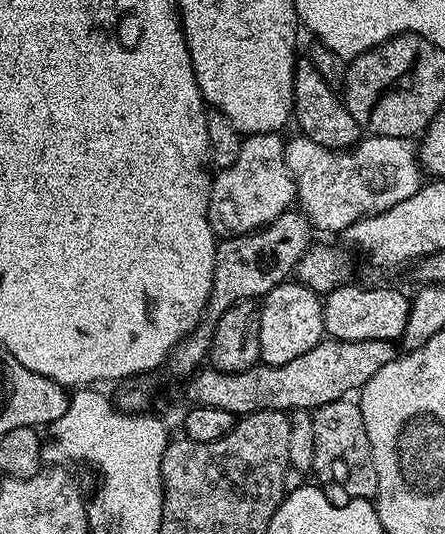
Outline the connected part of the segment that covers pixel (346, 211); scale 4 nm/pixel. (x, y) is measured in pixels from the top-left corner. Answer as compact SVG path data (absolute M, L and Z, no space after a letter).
M295 135L286 141L286 166L296 186L297 208L306 214L315 230L327 229L330 233L341 234L361 217L373 217L375 213L396 207L396 203L404 203L404 199L412 199L424 184L424 170L415 142L408 137L366 135L351 148L329 149L312 143L312 139Z

